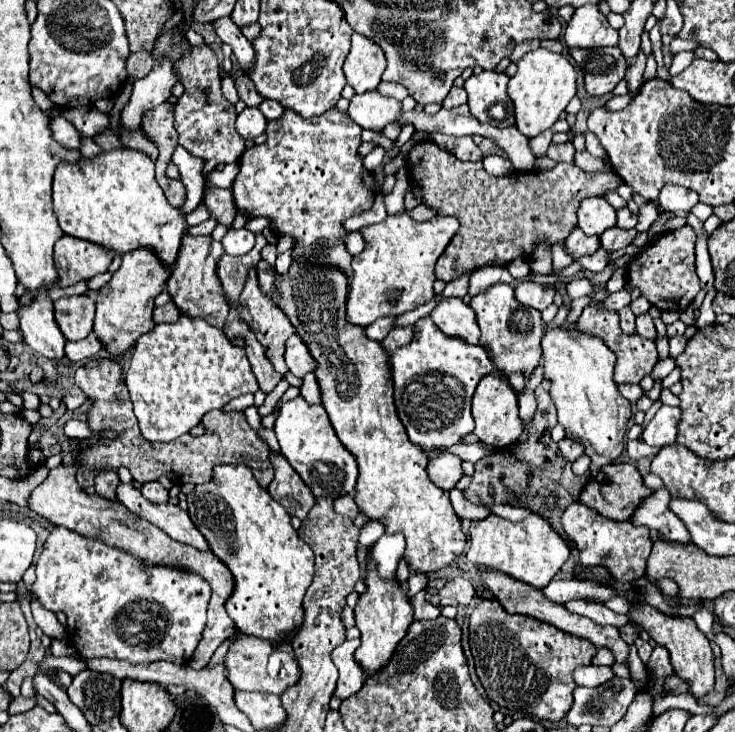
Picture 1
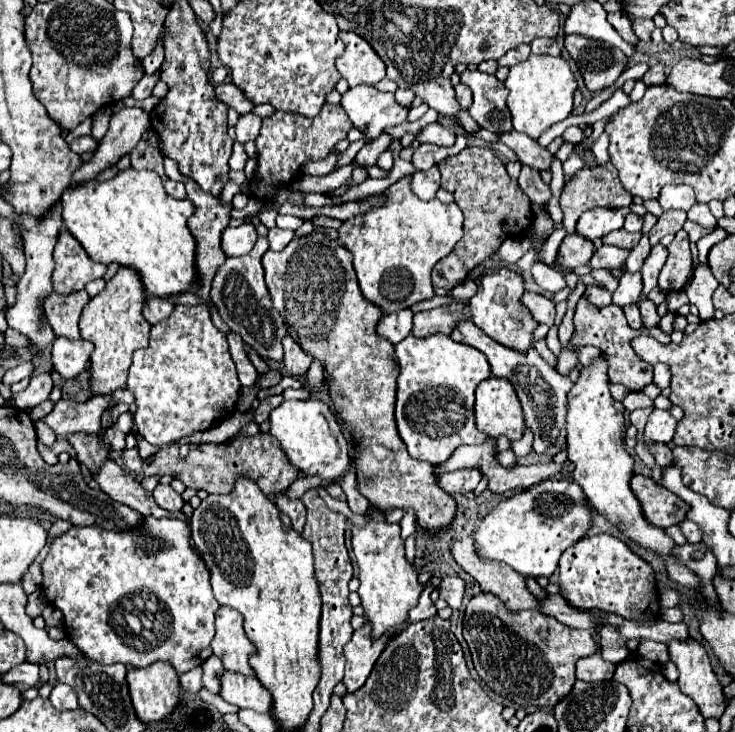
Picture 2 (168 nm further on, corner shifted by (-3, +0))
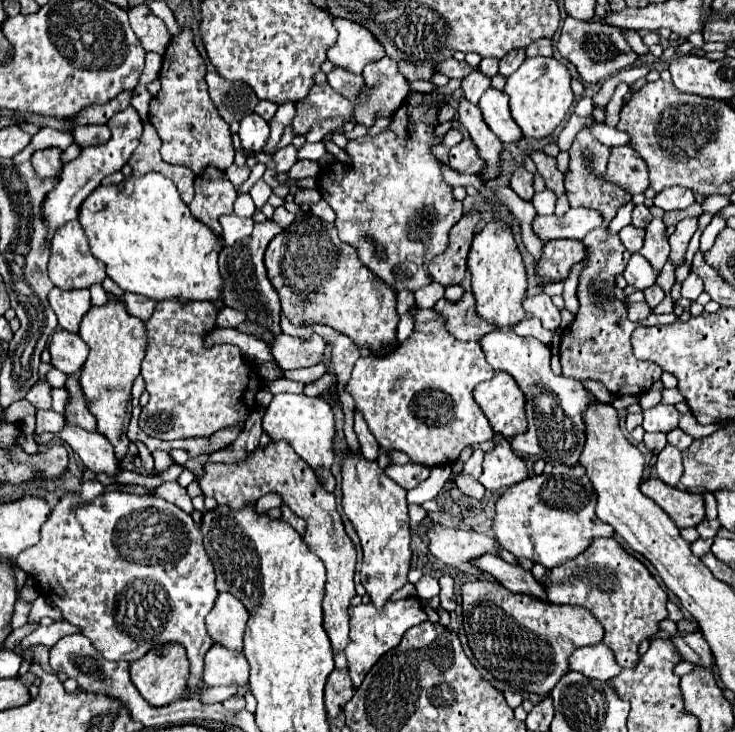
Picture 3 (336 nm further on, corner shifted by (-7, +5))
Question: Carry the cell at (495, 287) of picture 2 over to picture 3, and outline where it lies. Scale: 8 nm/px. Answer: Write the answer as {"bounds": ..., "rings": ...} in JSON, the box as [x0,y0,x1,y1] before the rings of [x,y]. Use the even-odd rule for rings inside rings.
{"bounds":[468,222,530,330],"rings":[[[490,222],[480,234],[476,234],[468,256],[468,270],[472,272],[472,292],[476,298],[476,312],[486,322],[492,322],[492,326],[500,330],[504,328],[508,330],[518,322],[530,318],[530,314],[522,310],[528,274],[508,226],[504,226],[502,222]]]}

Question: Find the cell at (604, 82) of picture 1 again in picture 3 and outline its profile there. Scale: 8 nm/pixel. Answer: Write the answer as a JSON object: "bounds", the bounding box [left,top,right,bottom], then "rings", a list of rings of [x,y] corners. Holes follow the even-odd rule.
{"bounds":[558,16,638,84],"rings":[[[570,16],[564,20],[562,36],[558,40],[558,50],[564,58],[568,58],[576,66],[576,70],[580,72],[580,76],[586,84],[596,84],[612,74],[616,74],[618,70],[628,68],[638,58],[638,54],[632,52],[632,48],[628,46],[628,42],[624,40],[624,36],[618,28],[602,24],[602,22],[574,20]]]}

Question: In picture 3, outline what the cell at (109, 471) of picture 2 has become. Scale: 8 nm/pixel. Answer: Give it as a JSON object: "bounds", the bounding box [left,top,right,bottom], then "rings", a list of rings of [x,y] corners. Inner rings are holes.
{"bounds":[35,424,122,478],"rings":[[[66,424],[60,434],[43,433],[35,441],[38,445],[42,445],[53,442],[55,439],[64,440],[82,458],[86,470],[90,472],[96,472],[96,474],[104,472],[110,478],[122,472],[122,466],[114,454],[112,444],[98,432],[94,434],[94,432],[80,430],[78,426]]]}

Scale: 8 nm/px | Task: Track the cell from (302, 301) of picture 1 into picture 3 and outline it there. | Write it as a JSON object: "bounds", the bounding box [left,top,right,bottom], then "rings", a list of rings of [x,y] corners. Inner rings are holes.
{"bounds":[264,216,398,356],"rings":[[[316,216],[296,218],[292,226],[288,226],[276,238],[272,238],[264,254],[264,262],[266,262],[268,278],[280,296],[284,316],[294,326],[304,326],[308,322],[326,324],[334,328],[336,332],[348,336],[360,348],[366,346],[372,356],[386,356],[392,350],[396,350],[396,344],[398,344],[396,340],[396,324],[398,324],[396,292],[392,292],[390,286],[386,286],[364,264],[360,264],[356,256],[356,248],[338,238],[334,224],[324,222]]]}

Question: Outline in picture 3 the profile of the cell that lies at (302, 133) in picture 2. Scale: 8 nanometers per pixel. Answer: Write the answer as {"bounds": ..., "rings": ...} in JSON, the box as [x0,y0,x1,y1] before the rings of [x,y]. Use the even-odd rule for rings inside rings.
{"bounds":[292,84,354,136],"rings":[[[328,84],[324,86],[314,86],[308,94],[306,100],[296,104],[296,116],[292,120],[292,130],[294,136],[306,136],[306,132],[326,120],[326,118],[352,118],[354,114],[354,106],[342,96],[336,94],[336,90],[332,90]]]}

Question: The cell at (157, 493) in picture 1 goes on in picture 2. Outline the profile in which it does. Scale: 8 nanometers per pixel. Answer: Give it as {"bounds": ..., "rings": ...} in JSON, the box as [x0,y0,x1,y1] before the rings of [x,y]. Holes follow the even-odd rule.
{"bounds":[152,483,184,511],"rings":[[[160,483],[160,485],[154,489],[152,495],[154,495],[156,503],[158,503],[162,509],[166,509],[166,511],[180,511],[182,505],[184,505],[182,497],[180,497],[176,491],[172,491],[170,485],[162,485],[162,483]]]}

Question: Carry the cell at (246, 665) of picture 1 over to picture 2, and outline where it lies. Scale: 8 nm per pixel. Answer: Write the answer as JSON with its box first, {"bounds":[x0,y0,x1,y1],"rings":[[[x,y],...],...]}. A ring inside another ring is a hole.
{"bounds":[212,607,254,677],"rings":[[[220,607],[216,611],[214,625],[216,625],[216,635],[212,639],[214,655],[222,659],[228,671],[254,677],[254,671],[248,665],[248,655],[254,651],[254,647],[244,635],[242,615],[232,607]]]}

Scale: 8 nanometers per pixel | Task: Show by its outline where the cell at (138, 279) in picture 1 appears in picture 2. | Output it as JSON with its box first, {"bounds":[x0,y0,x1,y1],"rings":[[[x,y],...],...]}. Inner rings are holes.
{"bounds":[80,269,150,395],"rings":[[[120,269],[112,277],[104,291],[88,301],[80,317],[80,335],[86,341],[94,343],[90,355],[90,393],[92,395],[110,395],[116,389],[126,389],[126,375],[136,349],[148,347],[150,323],[142,317],[144,295],[140,295],[140,279],[132,271]]]}

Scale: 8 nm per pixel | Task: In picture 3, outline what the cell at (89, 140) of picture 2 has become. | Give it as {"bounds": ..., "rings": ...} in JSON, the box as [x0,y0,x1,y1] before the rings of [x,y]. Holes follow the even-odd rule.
{"bounds":[74,124,110,146],"rings":[[[86,124],[86,126],[76,126],[74,128],[74,140],[76,144],[84,146],[96,146],[96,144],[104,144],[110,138],[110,130],[108,126],[102,124]]]}

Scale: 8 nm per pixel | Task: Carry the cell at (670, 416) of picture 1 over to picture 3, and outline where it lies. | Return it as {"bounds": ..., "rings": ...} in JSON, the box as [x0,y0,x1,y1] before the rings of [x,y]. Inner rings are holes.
{"bounds":[642,402,680,434],"rings":[[[660,402],[654,408],[644,412],[642,428],[646,432],[664,432],[664,434],[668,434],[670,430],[678,428],[678,420],[680,420],[680,412],[674,406],[668,406],[668,404]]]}

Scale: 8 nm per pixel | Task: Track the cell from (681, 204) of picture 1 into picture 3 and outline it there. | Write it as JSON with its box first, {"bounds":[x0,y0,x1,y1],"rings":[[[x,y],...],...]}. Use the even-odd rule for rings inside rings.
{"bounds":[654,186,694,210],"rings":[[[670,186],[654,196],[654,204],[662,210],[682,210],[694,202],[694,194],[682,186]]]}

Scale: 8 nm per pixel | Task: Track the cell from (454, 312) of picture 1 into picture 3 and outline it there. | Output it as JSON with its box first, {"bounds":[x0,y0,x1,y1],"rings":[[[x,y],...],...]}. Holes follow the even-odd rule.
{"bounds":[480,330,594,464],"rings":[[[498,330],[498,334],[486,334],[484,338],[480,338],[480,346],[486,354],[488,364],[496,370],[496,372],[508,372],[520,386],[520,390],[526,396],[526,418],[528,418],[528,430],[523,434],[518,434],[512,438],[512,450],[514,452],[522,452],[522,454],[532,454],[538,456],[546,462],[552,464],[576,464],[580,458],[580,452],[584,448],[584,422],[582,422],[582,412],[584,408],[594,400],[592,394],[582,386],[580,380],[574,378],[564,378],[564,376],[556,376],[550,370],[550,348],[546,344],[542,344],[536,338],[522,338],[518,334],[514,334],[512,330]]]}

